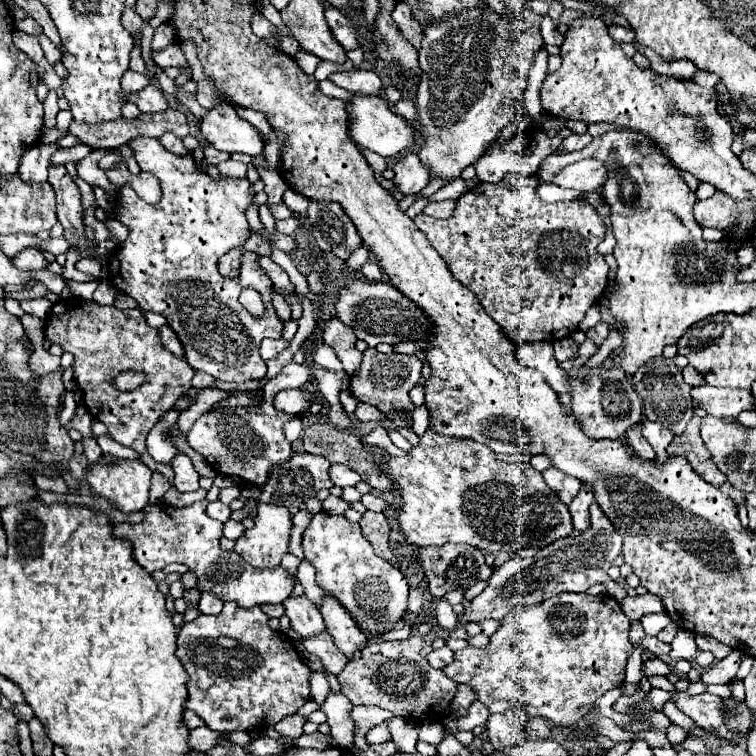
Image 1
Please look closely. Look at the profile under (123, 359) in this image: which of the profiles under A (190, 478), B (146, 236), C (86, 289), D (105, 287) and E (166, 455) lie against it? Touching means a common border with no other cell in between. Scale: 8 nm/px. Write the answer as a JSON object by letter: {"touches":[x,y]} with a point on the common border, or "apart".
{"A":{"touches":[173,475]},"B":{"touches":[189,364]},"C":{"touches":[81,297]},"D":{"touches":[100,303]},"E":{"touches":[146,445]}}

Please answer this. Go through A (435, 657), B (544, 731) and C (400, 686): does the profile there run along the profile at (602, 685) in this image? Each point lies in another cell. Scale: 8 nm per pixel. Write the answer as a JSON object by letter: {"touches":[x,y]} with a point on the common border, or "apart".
{"A":{"touches":[450,662]},"B":{"touches":[545,718]},"C":{"touches":[449,677]}}

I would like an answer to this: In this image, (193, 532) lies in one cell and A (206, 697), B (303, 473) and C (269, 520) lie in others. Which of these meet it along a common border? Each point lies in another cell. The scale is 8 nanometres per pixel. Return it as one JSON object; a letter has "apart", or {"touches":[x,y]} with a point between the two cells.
{"A":{"touches":[241,606]},"B":"apart","C":{"touches":[250,564]}}

